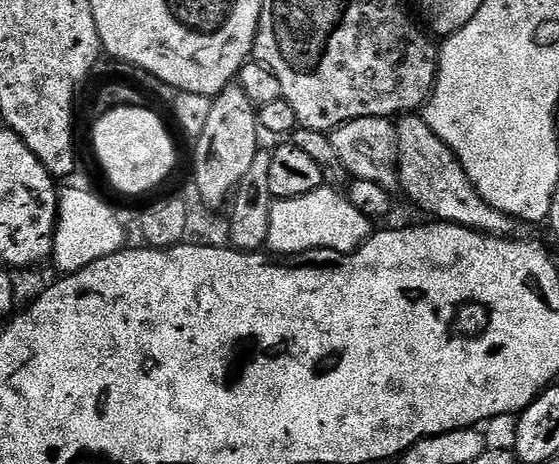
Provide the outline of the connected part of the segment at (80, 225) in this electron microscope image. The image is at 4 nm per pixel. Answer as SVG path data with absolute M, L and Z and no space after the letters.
M63 188L61 190L58 198L58 226L54 229L54 252L52 254L52 265L59 269L57 271L59 274L65 275L80 271L96 259L104 259L108 255L118 253L126 244L126 229L108 202L101 201L96 194L89 193L86 189Z

